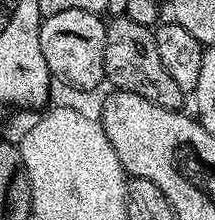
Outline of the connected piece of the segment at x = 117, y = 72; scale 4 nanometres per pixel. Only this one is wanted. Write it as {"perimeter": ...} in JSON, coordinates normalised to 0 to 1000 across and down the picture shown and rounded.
{"perimeter":[[[591,77],[521,86],[493,114],[488,345],[512,395],[628,418],[628,436],[665,436],[665,455],[702,455],[702,473],[740,473],[781,500],[842,500],[842,459],[870,445],[865,414],[842,409],[833,382],[795,364],[777,309],[758,309],[740,218],[721,218],[716,141]]]}

